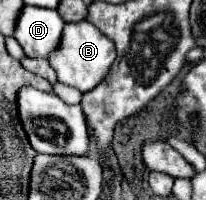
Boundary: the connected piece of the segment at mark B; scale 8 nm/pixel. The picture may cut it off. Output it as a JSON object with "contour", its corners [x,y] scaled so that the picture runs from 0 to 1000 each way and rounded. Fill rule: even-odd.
{"contour":[[[379,105],[379,115],[311,125],[301,195],[291,195],[272,255],[252,255],[233,275],[233,305],[243,305],[252,345],[272,355],[291,415],[320,415],[320,425],[369,435],[379,455],[417,465],[417,455],[456,445],[515,385],[553,285],[563,285],[553,215],[485,145],[466,145],[447,115]]]}

